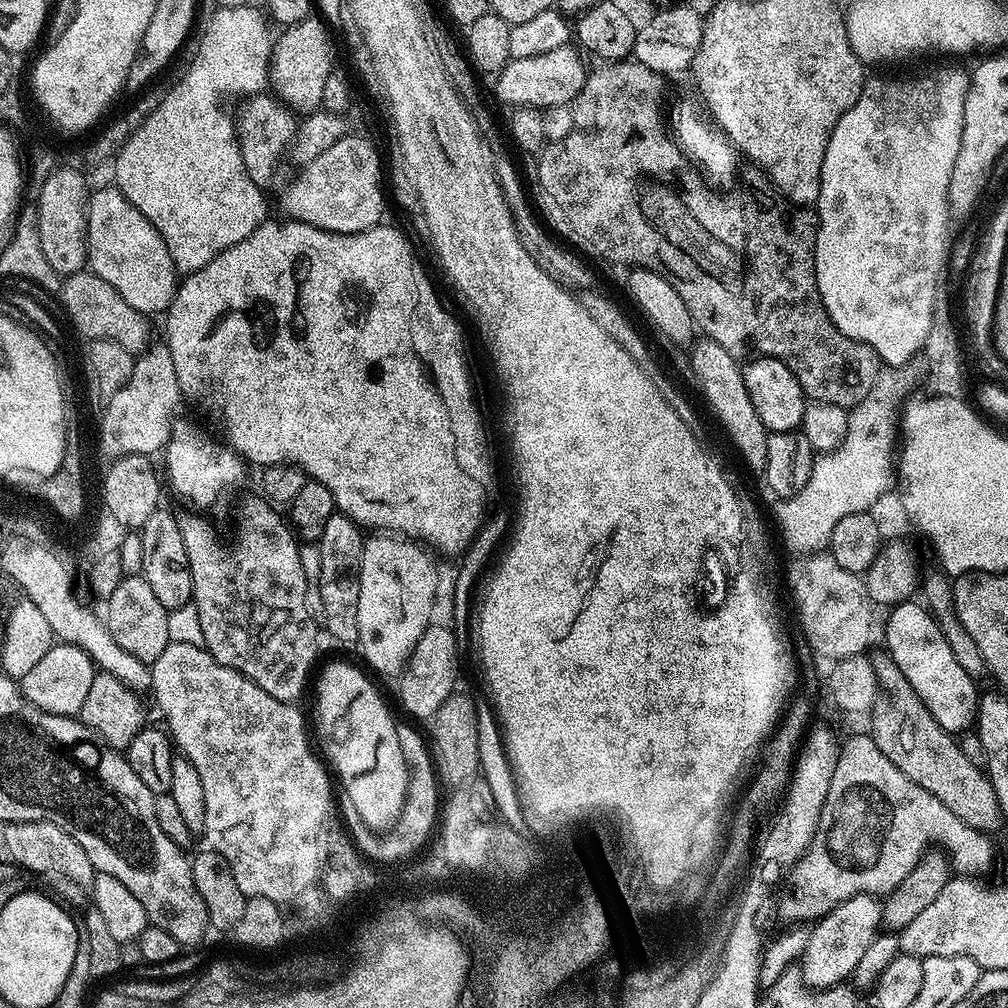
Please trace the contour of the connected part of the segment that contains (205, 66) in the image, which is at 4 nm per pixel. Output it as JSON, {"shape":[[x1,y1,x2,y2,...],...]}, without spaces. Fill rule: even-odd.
{"shape":[[207,27,203,29,202,38,204,44,197,46,197,56,185,70,184,77,165,91,158,108,145,118,114,157,115,187,129,202,138,206,138,210,146,214,150,226,162,234,162,242,166,242,166,250,170,250,170,258,180,274,197,272,222,250,242,242,242,238,250,235,269,215,260,193,263,192,261,185,255,184,250,174,246,174,233,119,224,116,220,109,220,96,228,96,231,92,259,93,263,89,260,87,266,84,269,60,262,58,254,46,234,40,234,36,228,34,211,32],[240,60,248,60,248,72,240,69]]}

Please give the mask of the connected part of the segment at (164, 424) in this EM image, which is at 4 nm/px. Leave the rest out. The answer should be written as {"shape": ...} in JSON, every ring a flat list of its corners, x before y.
{"shape":[[160,349,143,353,135,359,130,378,110,400,103,419,103,427,96,435,96,442,106,460,123,456,147,455,167,447,172,436,175,414,181,404,180,387,174,371,174,362,167,351]]}

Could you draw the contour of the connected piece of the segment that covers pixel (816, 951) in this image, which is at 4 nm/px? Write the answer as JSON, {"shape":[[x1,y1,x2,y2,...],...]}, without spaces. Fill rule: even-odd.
{"shape":[[855,896,815,921,808,932,808,945,802,957,804,983,813,990,843,985,851,977,862,954,874,942,882,922,882,904,874,896]]}

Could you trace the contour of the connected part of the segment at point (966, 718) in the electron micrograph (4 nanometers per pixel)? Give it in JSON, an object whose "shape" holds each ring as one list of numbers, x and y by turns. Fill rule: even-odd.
{"shape":[[905,602,903,604,895,605,895,607,893,607,889,612,892,613,889,614,888,625,884,628,884,640,888,643,888,645,886,645,887,653,891,655,894,662,898,664,899,670,902,670,903,674,905,674,907,681,910,682,915,693,918,694,918,698,925,703,926,708,930,710,930,714,934,716,935,721,942,726,942,729,953,734,967,733,976,723,976,705,978,703,978,691,976,692,976,688,978,688,977,681,972,680,970,678,970,674,966,674,966,670,962,670,962,666,958,666,958,658,954,658,954,650,950,650,950,642,946,642,946,634,942,634,942,630,938,625,936,625,935,616,928,611,927,607,925,607,923,603]]}

